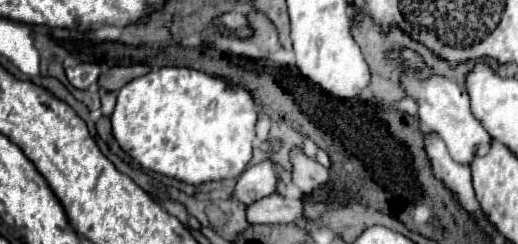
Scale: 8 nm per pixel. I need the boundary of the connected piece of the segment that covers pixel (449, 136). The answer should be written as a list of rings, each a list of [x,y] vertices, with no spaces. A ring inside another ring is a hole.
[[[415,73],[405,75],[403,89],[407,91],[409,97],[413,97],[419,103],[421,129],[437,133],[437,137],[445,141],[451,157],[457,163],[469,167],[475,157],[487,155],[493,137],[487,133],[487,129],[483,129],[483,125],[479,125],[479,121],[475,121],[475,115],[471,113],[471,101],[465,89],[443,77],[429,77],[427,81],[419,81]]]

